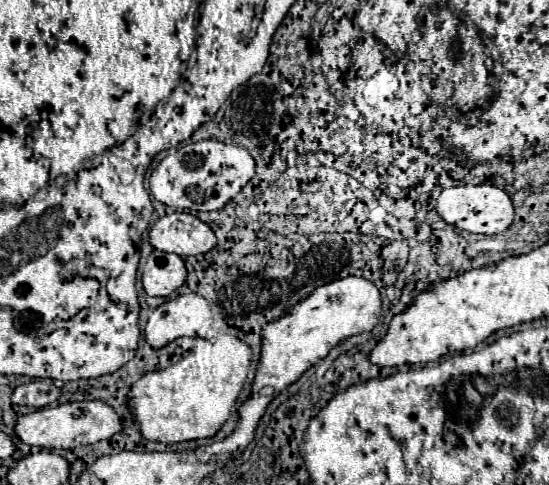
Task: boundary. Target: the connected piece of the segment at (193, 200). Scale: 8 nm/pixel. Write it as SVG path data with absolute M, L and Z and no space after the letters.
M208 138L202 142L186 142L186 154L180 152L178 156L176 152L170 152L152 172L150 192L168 208L210 212L222 208L230 198L234 198L252 176L254 158L246 148Z

